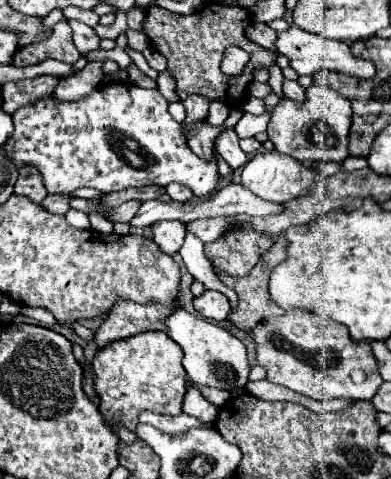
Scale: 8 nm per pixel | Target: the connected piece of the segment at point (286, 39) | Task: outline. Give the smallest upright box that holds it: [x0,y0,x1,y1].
[275,26,375,80]

